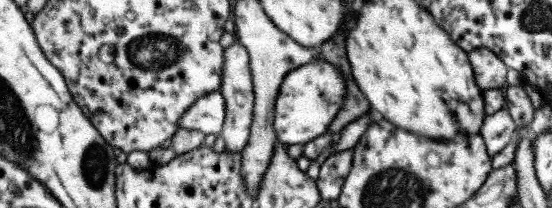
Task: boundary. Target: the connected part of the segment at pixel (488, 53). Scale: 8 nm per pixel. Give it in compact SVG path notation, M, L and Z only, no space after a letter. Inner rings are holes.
M481 47L468 53L475 82L482 91L504 88L508 66L491 49Z

